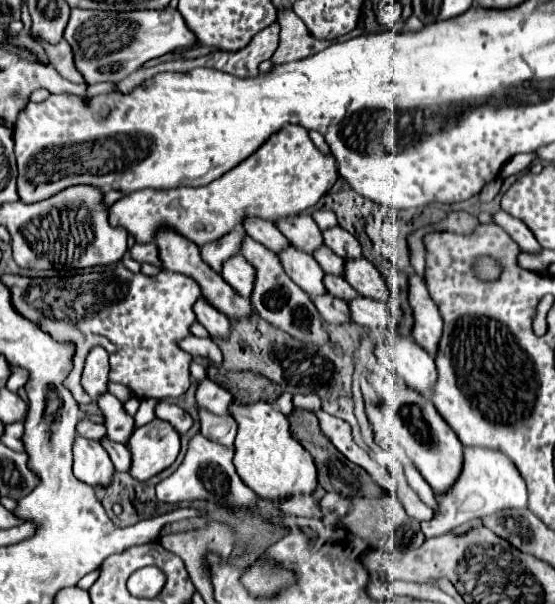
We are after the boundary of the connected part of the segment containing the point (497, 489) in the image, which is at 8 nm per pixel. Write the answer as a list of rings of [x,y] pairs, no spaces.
[[[464,447],[464,463],[452,489],[446,493],[434,493],[438,511],[430,521],[422,521],[422,533],[426,537],[438,537],[450,533],[458,525],[470,523],[484,515],[492,515],[500,509],[518,509],[528,505],[528,491],[514,463],[496,449]]]

